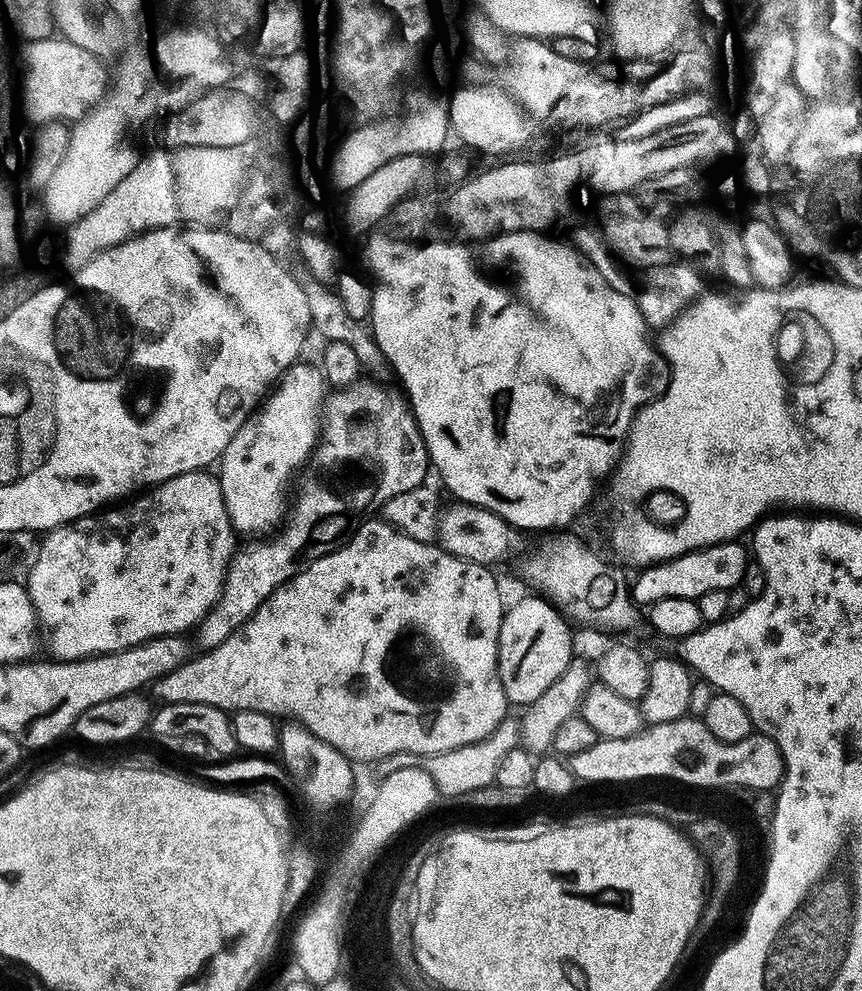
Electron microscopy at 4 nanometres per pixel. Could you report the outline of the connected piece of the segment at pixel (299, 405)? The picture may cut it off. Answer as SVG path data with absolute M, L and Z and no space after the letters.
M304 363L293 364L280 377L274 391L259 405L255 415L241 426L238 434L234 434L230 446L226 446L224 455L218 461L218 469L220 468L218 479L228 517L233 529L237 533L245 532L248 538L260 538L271 533L285 519L286 505L290 500L288 483L291 482L292 475L294 475L294 480L297 473L307 465L312 455L312 449L318 443L322 409L326 399L324 373L315 363Z

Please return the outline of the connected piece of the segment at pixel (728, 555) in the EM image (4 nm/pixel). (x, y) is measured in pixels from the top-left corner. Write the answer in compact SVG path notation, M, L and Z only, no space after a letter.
M729 542L715 544L709 548L696 548L672 560L664 560L661 564L649 564L639 569L630 584L630 595L634 603L650 606L662 598L690 598L697 600L710 590L731 592L733 588L741 587L743 575L750 563L750 552L743 543Z

